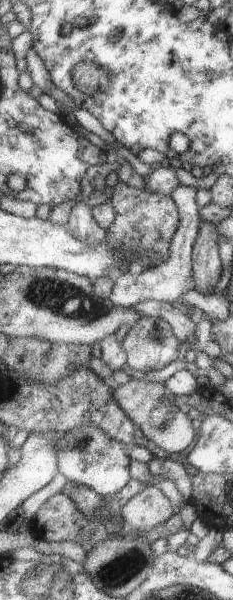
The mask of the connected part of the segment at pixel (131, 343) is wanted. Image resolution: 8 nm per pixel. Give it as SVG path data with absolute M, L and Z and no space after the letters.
M143 316L122 341L128 365L133 371L147 373L163 369L181 357L181 341L166 319Z

